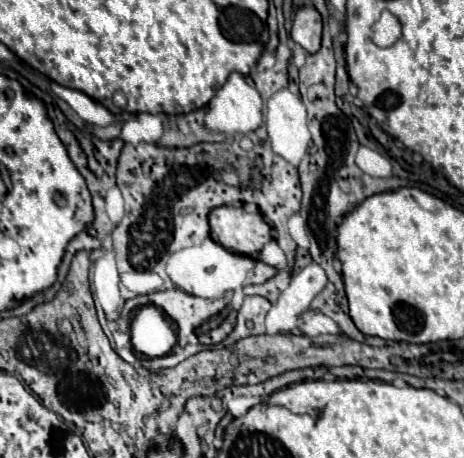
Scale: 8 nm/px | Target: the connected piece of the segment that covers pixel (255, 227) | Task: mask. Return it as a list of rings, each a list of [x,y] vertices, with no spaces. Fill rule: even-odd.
[[[228,205],[214,207],[208,215],[208,223],[210,237],[240,255],[260,253],[262,247],[272,239],[270,227],[262,215],[250,215],[246,211],[240,213],[240,209]],[[212,213],[216,213],[214,219]]]

